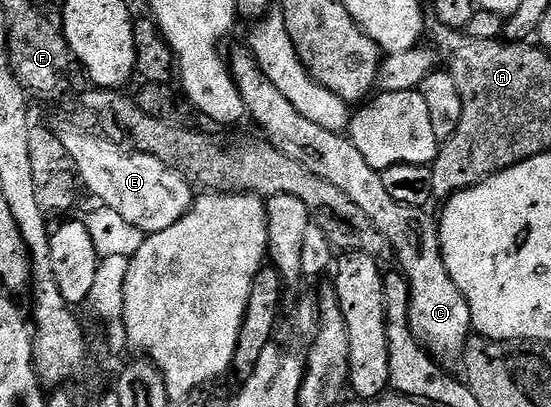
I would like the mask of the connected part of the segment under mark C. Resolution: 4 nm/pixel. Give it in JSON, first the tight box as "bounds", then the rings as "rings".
{"bounds":[230,48,473,354],"rings":[[[247,48],[233,51],[230,68],[244,100],[247,116],[252,116],[269,133],[267,136],[271,144],[298,159],[298,163],[302,163],[314,175],[340,189],[345,198],[353,201],[365,213],[363,216],[373,221],[378,231],[388,238],[391,252],[400,256],[400,265],[408,276],[408,289],[412,292],[411,328],[438,352],[463,354],[470,341],[468,333],[473,332],[472,312],[460,289],[459,280],[453,277],[444,262],[437,218],[431,217],[427,208],[398,203],[398,199],[394,199],[394,195],[390,195],[390,191],[386,191],[382,185],[380,173],[370,167],[366,159],[362,159],[352,140],[303,117],[294,103],[290,103],[290,99],[286,99],[286,95],[282,95],[282,91],[266,77]]]}

